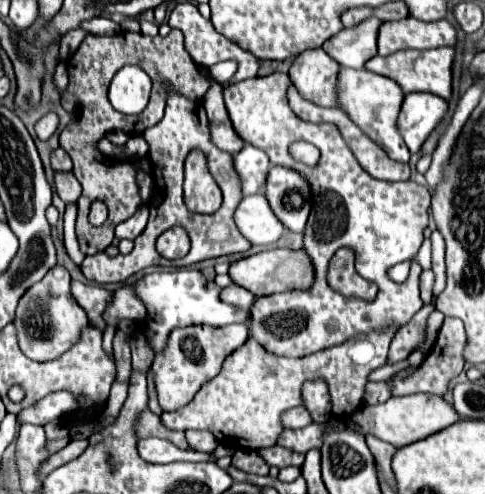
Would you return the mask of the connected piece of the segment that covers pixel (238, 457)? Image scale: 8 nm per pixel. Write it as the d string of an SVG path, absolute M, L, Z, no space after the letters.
M238 449L232 456L231 465L250 474L265 476L269 474L270 467L254 450Z

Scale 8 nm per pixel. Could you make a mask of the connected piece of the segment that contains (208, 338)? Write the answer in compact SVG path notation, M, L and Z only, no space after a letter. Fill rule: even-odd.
M229 324L224 328L212 328L212 326L188 326L188 328L176 328L170 332L166 348L160 350L154 356L152 362L152 374L158 396L158 404L163 412L174 412L192 402L196 392L204 382L214 378L222 362L228 354L238 350L249 337L249 329L246 324Z

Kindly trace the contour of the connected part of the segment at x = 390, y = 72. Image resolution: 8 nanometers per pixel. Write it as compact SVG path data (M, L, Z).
M436 48L436 50L400 50L392 56L374 56L366 62L366 70L382 74L398 82L404 94L410 92L430 92L446 102L452 98L452 64L454 64L454 48Z

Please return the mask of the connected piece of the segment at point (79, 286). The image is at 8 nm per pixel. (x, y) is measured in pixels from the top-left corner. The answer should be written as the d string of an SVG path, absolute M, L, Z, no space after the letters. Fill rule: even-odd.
M71 281L71 294L75 300L78 300L78 304L86 310L89 324L104 330L104 320L98 314L102 314L106 310L106 306L112 302L114 292L106 290L98 284Z

